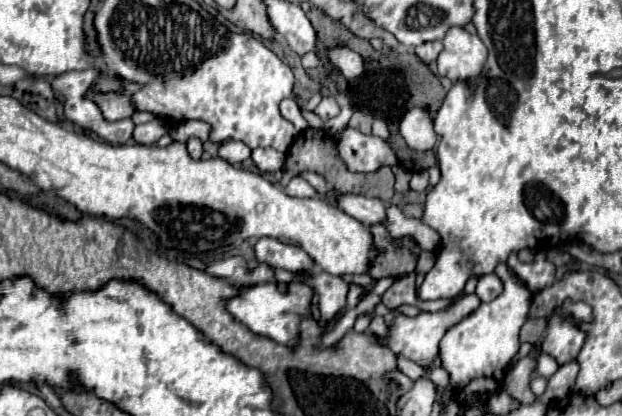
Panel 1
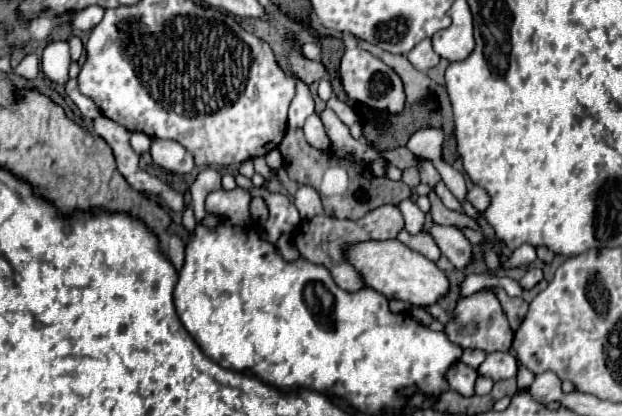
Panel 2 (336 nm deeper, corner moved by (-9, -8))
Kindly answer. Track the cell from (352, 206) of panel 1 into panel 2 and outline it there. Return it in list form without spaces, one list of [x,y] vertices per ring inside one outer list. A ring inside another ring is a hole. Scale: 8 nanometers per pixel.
[[[427,217],[425,225],[423,225],[423,233],[429,233],[435,239],[441,253],[455,267],[463,267],[471,261],[471,243],[465,239],[465,235],[457,227],[439,225],[431,217]]]

